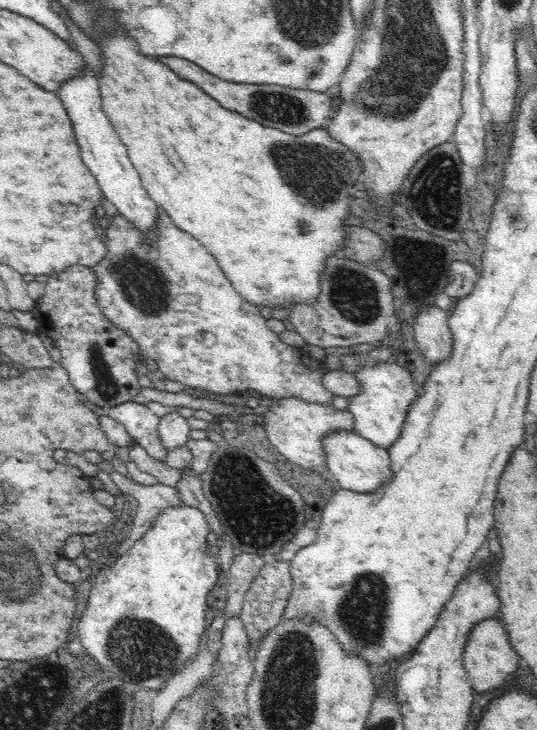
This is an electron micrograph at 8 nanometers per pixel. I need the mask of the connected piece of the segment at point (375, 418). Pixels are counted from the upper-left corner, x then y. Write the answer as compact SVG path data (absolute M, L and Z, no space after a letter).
M368 361L353 372L359 382L361 391L347 399L349 410L354 417L353 429L364 438L372 441L380 448L388 448L400 438L406 420L408 409L417 399L420 391L412 381L412 375L407 369L396 362Z

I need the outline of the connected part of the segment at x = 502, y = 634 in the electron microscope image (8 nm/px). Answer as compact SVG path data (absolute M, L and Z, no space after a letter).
M496 618L480 621L473 626L462 656L466 673L478 692L490 692L494 686L498 688L498 684L512 678L514 670L518 668L518 654L510 644L508 631Z

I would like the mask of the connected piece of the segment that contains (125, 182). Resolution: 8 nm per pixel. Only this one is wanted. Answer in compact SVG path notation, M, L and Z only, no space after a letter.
M86 63L86 66L57 90L64 108L70 114L73 128L76 130L78 144L82 148L82 158L90 172L96 176L96 180L106 194L110 202L116 204L120 214L130 219L134 225L140 227L146 237L153 237L156 226L158 204L148 194L144 194L144 183L140 180L140 173L136 172L132 162L128 162L128 150L124 150L124 142L116 138L116 130L102 109L99 89L99 77L96 76L94 67Z

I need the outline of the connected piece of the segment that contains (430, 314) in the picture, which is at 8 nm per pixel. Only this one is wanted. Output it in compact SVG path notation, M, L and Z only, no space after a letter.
M426 305L420 309L413 330L418 347L427 360L440 362L452 352L453 336L448 325L449 311L436 305Z

